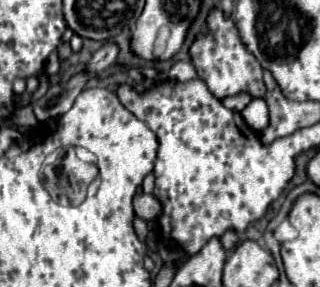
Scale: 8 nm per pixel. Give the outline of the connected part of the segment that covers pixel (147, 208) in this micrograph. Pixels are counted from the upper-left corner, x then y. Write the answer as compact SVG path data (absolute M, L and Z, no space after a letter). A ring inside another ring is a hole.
M136 194L134 196L134 212L144 220L154 220L160 214L160 202L152 194Z

